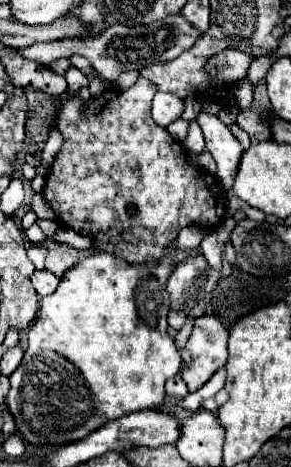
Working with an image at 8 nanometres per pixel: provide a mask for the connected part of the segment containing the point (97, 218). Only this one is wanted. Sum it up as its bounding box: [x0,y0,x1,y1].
[43,77,227,265]

